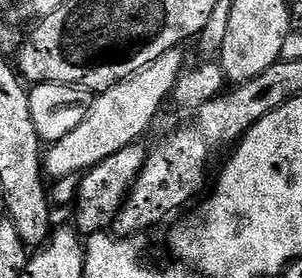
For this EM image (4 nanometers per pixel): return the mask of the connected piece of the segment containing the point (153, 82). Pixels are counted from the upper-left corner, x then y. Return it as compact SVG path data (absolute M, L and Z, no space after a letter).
M181 49L164 52L160 60L144 67L140 72L120 80L112 88L101 91L93 99L90 111L68 135L53 143L44 154L44 174L47 179L57 180L64 176L79 175L96 164L107 162L120 148L128 148L139 141L138 138L154 122L154 117L162 110L166 98L171 97L179 74L183 73Z

